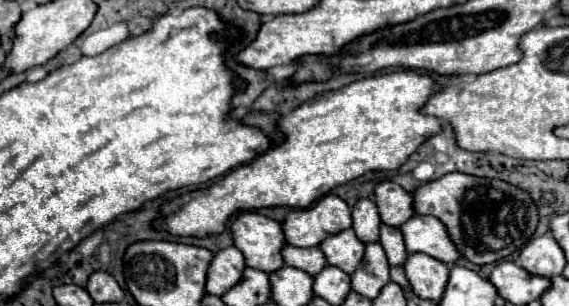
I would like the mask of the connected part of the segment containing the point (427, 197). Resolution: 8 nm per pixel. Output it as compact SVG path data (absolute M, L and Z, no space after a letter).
M448 173L420 185L414 195L414 213L440 219L458 253L474 265L496 263L522 249L538 225L538 211L530 195L506 181L466 173Z

